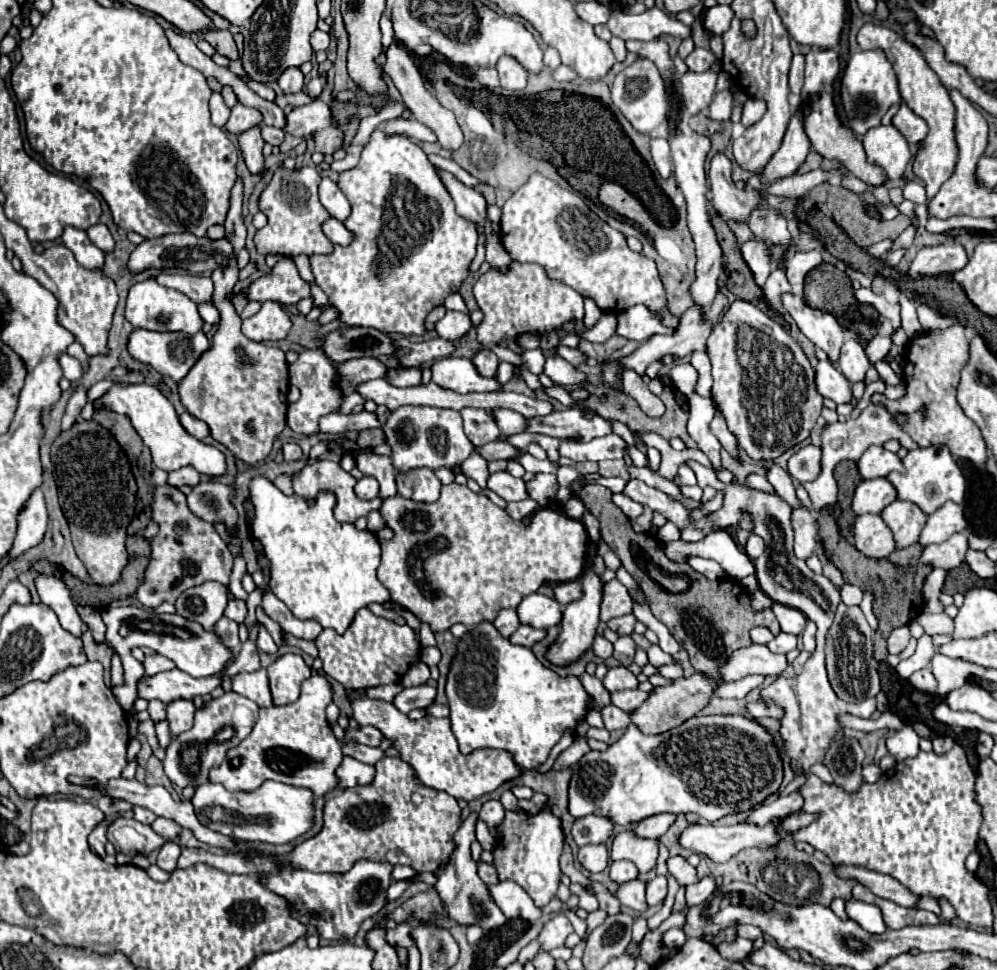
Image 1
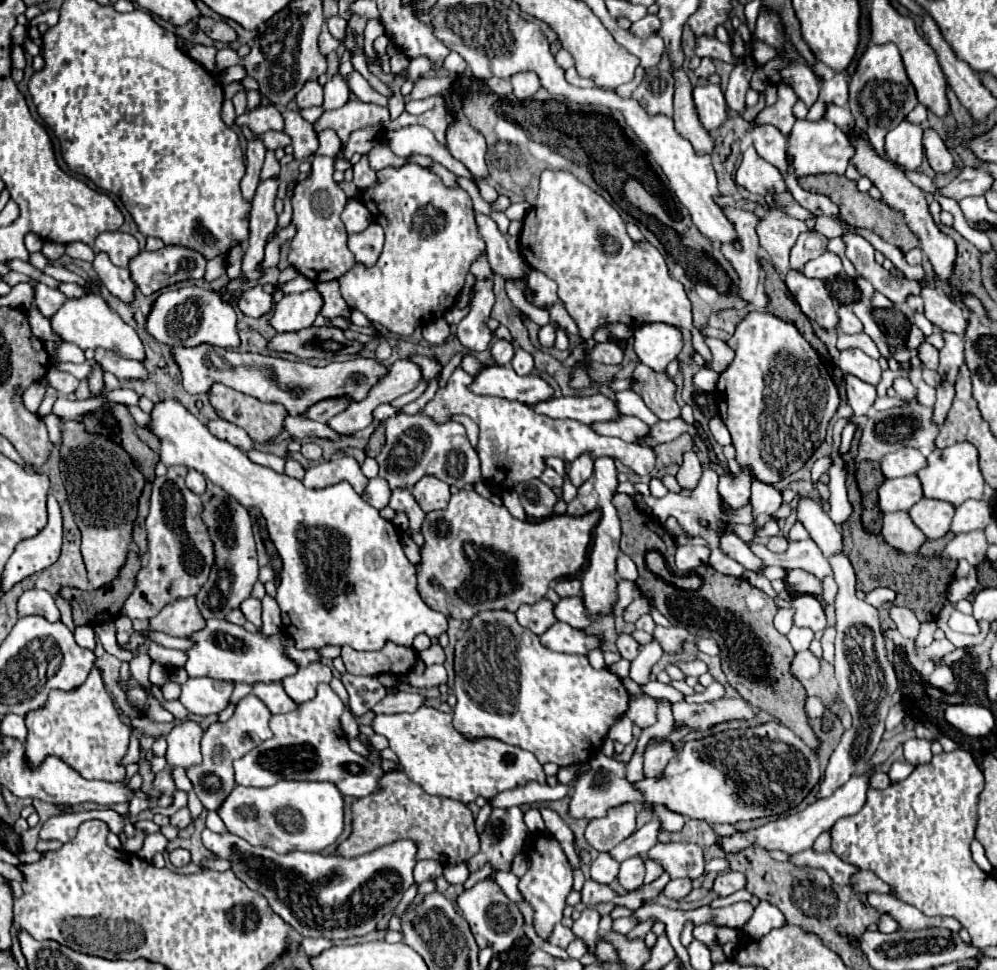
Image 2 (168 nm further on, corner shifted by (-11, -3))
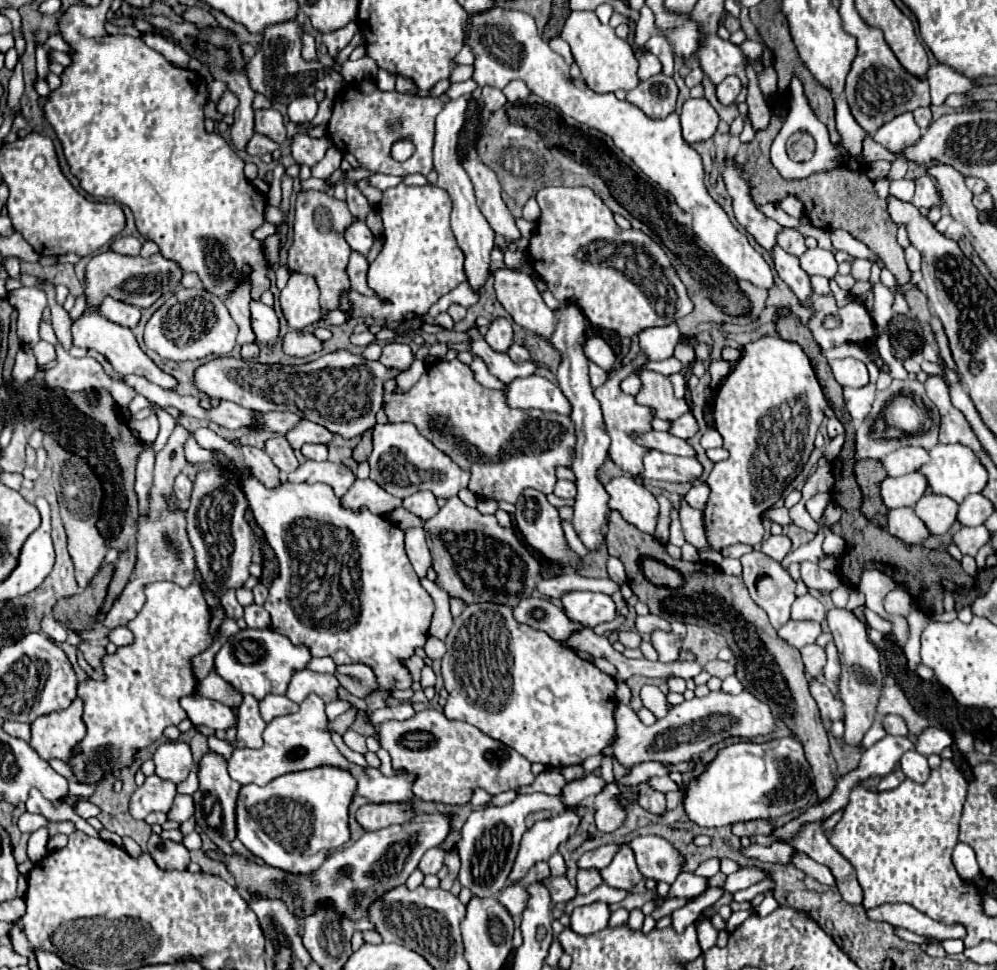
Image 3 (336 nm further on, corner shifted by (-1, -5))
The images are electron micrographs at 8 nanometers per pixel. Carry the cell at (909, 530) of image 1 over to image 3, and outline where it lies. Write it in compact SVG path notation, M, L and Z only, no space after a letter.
M925 493L913 507L915 515L919 515L923 523L927 523L927 529L931 531L931 535L947 533L949 527L955 523L957 509L959 505L953 499L945 495L935 495L935 493Z

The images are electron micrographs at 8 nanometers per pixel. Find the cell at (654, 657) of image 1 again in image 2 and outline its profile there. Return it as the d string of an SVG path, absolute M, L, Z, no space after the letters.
M689 661L689 663L677 663L679 669L683 669L687 675L699 677L703 673L707 673L707 665L703 661Z

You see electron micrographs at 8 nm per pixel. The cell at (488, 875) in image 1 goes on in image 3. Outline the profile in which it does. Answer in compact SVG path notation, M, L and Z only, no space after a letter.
M509 883L507 887L503 887L503 891L499 891L497 899L515 917L515 915L521 915L523 913L525 901L527 901L527 893L525 893L525 887L521 887L519 883Z

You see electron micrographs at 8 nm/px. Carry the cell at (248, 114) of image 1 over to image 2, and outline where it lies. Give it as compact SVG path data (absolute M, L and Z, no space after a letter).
M259 105L257 109L237 117L237 125L247 125L257 135L263 135L269 129L283 131L283 115L275 105Z

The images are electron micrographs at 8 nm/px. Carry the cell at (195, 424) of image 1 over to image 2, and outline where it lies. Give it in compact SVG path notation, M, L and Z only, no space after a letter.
M225 419L209 421L207 427L209 427L209 431L211 431L215 437L219 437L219 439L223 439L223 441L229 441L231 445L239 447L241 451L251 451L251 449L253 449L253 441L251 441L251 437L247 435L247 431L241 429L241 427L237 427L237 425L233 425L233 423L229 423L229 421L225 421Z

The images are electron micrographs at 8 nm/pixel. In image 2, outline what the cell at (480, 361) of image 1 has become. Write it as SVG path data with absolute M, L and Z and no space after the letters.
M497 339L493 345L491 345L491 357L495 363L499 365L509 365L511 359L513 359L513 353L515 353L515 347L511 341L505 341L505 339Z

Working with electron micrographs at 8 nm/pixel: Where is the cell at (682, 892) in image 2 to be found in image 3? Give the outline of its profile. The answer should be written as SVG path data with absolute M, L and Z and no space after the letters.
M681 873L675 879L675 883L671 885L669 895L665 899L673 899L673 897L693 899L693 897L699 897L705 889L707 889L707 879L705 877L697 877L693 873Z

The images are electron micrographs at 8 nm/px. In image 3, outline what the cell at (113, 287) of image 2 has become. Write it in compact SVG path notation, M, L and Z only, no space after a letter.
M109 295L99 305L99 311L103 317L107 317L109 321L119 323L123 327L135 327L139 321L139 309L137 307L131 307L127 303L119 303L117 299L111 299Z

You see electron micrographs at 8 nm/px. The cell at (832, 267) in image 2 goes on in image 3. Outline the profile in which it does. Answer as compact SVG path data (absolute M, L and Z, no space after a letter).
M819 247L809 249L807 253L803 253L799 257L799 261L801 261L801 267L807 275L821 275L821 277L833 279L835 273L837 273L837 261L835 261L833 253L823 251Z

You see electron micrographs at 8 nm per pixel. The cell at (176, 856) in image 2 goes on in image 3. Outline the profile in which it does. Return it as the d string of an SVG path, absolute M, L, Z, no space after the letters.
M151 835L147 849L151 853L151 857L155 859L155 863L163 869L163 871L183 871L189 865L189 851L175 841L163 841L159 835Z

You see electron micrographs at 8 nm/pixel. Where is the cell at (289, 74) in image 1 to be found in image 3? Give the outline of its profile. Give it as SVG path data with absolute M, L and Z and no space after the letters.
M311 95L299 97L299 99L289 103L289 111L287 113L289 113L289 119L293 123L309 123L317 113L317 101Z

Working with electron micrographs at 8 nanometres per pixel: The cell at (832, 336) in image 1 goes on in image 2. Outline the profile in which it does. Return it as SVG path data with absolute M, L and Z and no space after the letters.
M789 269L785 283L793 293L795 301L799 303L801 311L811 319L817 321L825 329L835 329L839 323L837 315L837 301L833 299L829 287L821 279L805 277L803 271Z

